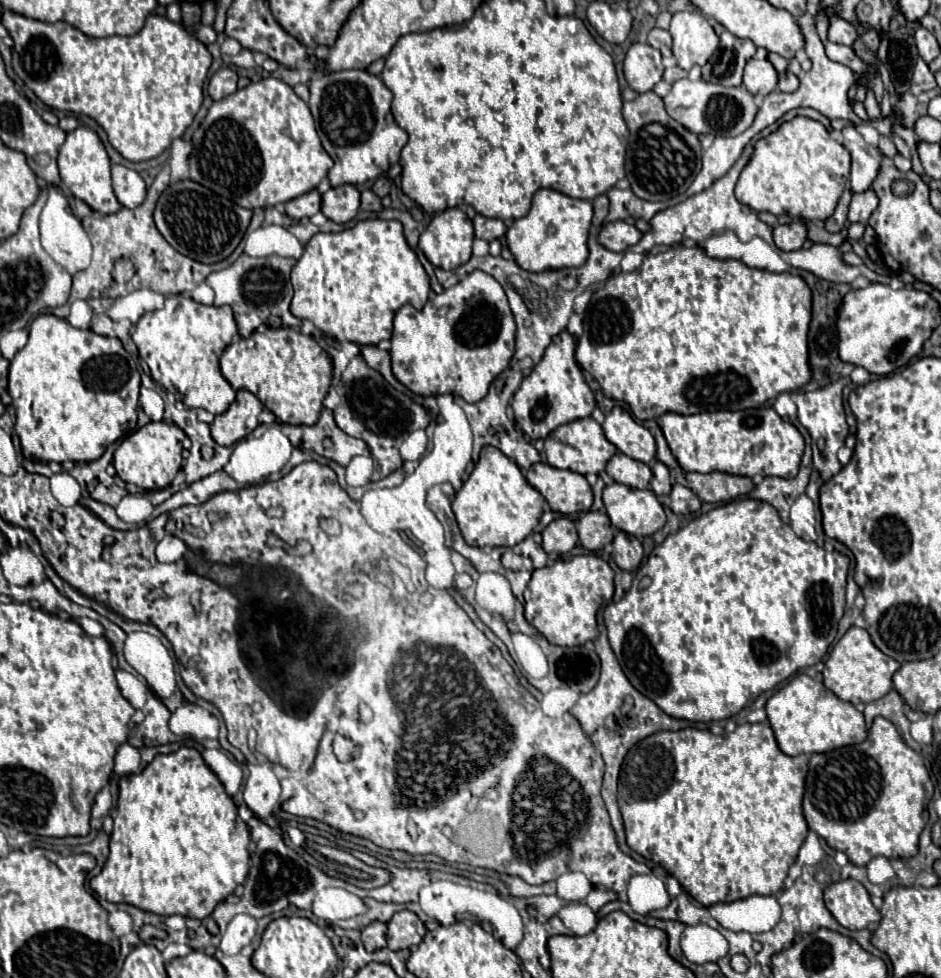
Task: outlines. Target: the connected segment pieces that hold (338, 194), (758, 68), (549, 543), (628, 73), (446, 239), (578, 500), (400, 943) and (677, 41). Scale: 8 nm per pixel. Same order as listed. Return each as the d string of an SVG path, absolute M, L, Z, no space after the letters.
M351 184L335 186L321 194L321 212L337 224L353 220L357 210L359 210L359 190Z
M751 58L743 72L743 86L753 96L767 96L777 88L777 70L767 58L765 60Z
M557 518L543 530L543 550L563 554L577 544L577 528L569 518Z
M633 44L625 54L623 74L635 92L643 94L653 90L663 76L661 52L649 44Z
M447 208L433 216L419 238L427 260L443 270L455 270L471 258L473 222L459 208Z
M537 462L527 470L525 476L527 482L545 496L553 512L587 512L593 504L593 492L583 474L559 470L545 462Z
M401 910L393 914L389 922L387 946L391 950L413 948L423 940L423 936L425 936L425 924L417 918L417 914L409 910Z
M675 12L668 31L673 36L673 56L683 70L691 70L695 64L703 66L719 46L719 36L701 12Z

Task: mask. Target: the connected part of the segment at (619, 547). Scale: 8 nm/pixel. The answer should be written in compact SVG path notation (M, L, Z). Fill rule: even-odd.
M617 532L615 540L613 540L613 560L619 568L623 570L637 570L637 566L643 560L643 546L639 544L639 540L631 534L625 532Z

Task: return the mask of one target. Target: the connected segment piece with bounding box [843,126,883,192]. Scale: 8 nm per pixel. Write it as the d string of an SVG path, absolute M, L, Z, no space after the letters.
M855 126L843 128L843 146L851 154L851 178L849 178L851 190L853 192L869 190L883 158L879 148L867 144L863 136L855 130Z

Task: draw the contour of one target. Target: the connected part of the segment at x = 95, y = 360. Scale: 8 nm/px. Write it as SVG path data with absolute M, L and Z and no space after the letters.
M53 314L37 316L29 326L29 340L9 366L9 394L15 408L15 432L21 440L23 456L41 462L91 462L101 458L105 446L135 430L141 378L135 360L119 340L99 336L91 330L73 328Z

